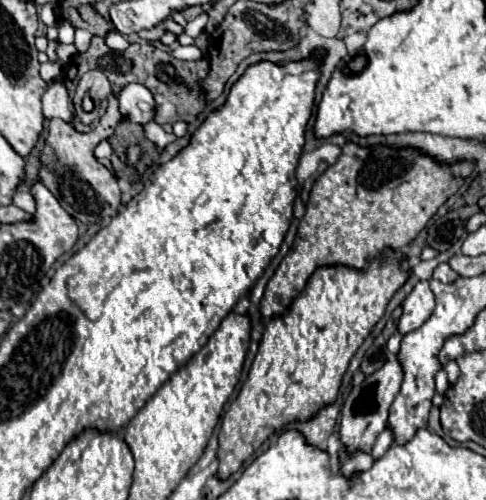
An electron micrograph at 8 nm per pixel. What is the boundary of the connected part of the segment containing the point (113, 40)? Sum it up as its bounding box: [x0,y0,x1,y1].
[104,29,128,51]

